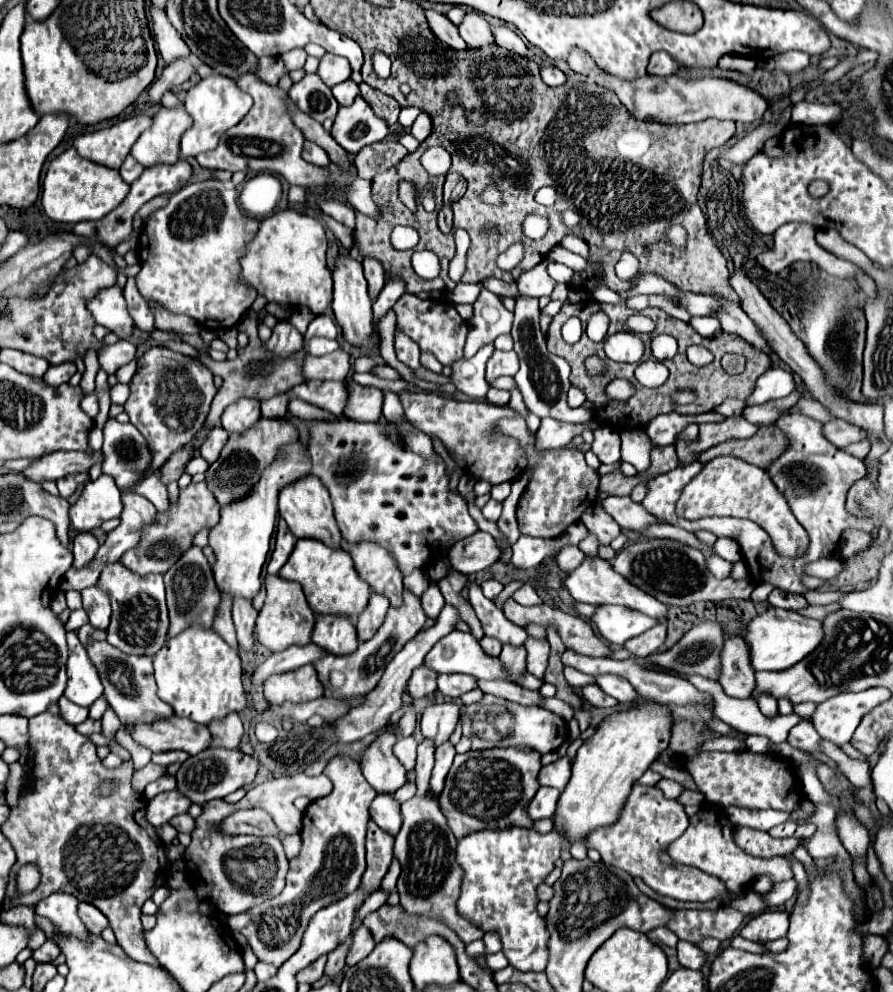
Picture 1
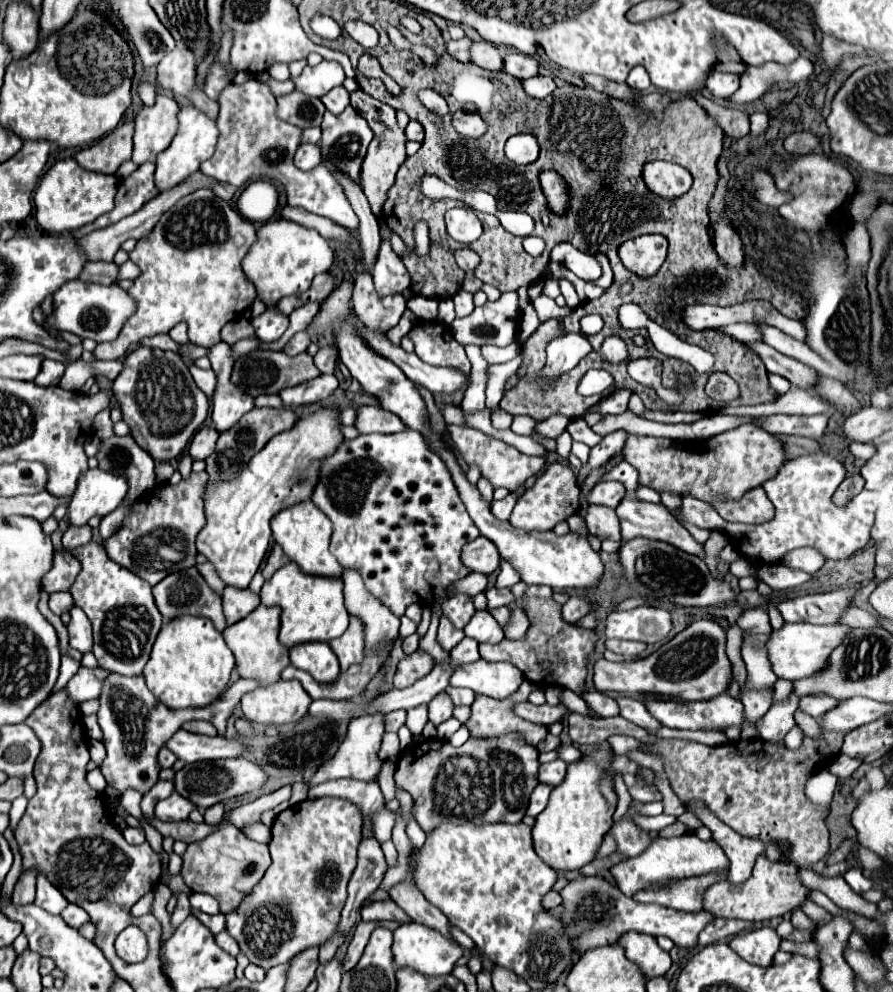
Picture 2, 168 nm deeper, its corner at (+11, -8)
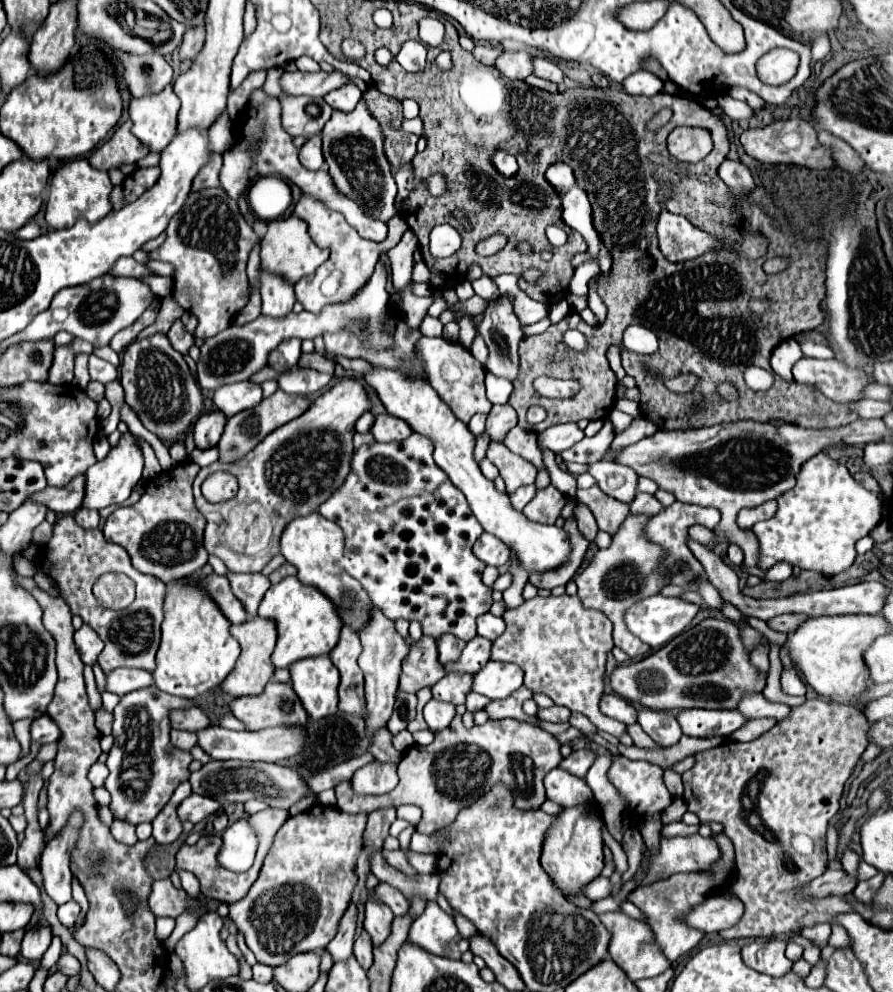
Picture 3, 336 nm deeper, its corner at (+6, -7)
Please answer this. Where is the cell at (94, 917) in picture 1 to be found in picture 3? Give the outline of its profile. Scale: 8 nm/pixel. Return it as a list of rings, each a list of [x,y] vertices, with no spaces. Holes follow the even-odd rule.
[[[68,901],[66,905],[58,907],[58,919],[64,927],[72,927],[80,915],[80,905],[76,901]]]

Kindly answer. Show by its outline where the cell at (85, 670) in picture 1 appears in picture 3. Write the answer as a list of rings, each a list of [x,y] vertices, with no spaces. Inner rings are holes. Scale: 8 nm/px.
[[[114,669],[106,675],[106,691],[116,695],[126,695],[134,689],[142,689],[152,683],[152,673],[140,669]]]

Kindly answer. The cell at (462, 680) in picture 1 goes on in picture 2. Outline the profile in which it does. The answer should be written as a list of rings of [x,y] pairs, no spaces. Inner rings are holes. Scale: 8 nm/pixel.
[[[449,686],[447,692],[453,698],[455,706],[471,706],[473,700],[475,700],[475,692],[469,690],[469,688],[453,688],[453,686]]]

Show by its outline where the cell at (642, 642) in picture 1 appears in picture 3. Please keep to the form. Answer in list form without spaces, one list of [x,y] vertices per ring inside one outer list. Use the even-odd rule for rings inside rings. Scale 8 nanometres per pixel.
[[[626,517],[626,521],[620,525],[620,531],[612,537],[612,545],[608,549],[600,549],[590,565],[576,575],[578,585],[578,597],[584,607],[596,609],[606,613],[606,617],[614,623],[614,645],[620,647],[626,655],[638,657],[650,651],[650,645],[642,643],[638,637],[630,635],[626,629],[622,615],[626,613],[626,607],[634,605],[642,597],[650,597],[660,593],[660,589],[666,585],[658,573],[654,573],[654,565],[658,565],[658,557],[662,557],[662,549],[658,545],[650,545],[642,533],[642,527],[646,525],[648,517]]]

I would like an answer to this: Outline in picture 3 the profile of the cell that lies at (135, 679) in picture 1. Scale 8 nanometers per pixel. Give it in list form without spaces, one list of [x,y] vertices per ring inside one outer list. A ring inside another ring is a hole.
[[[154,687],[136,689],[120,697],[120,703],[112,711],[114,747],[108,753],[106,767],[110,769],[110,775],[104,785],[112,795],[110,809],[114,817],[126,819],[134,825],[152,821],[160,813],[162,805],[166,805],[166,801],[172,797],[174,789],[188,779],[192,755],[170,745],[170,711],[176,707],[194,705],[194,701],[170,697]]]

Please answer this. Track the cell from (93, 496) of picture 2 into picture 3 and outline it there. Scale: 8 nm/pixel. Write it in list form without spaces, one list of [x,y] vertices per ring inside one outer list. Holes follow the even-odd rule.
[[[124,433],[120,443],[110,449],[108,457],[98,461],[94,467],[90,467],[86,471],[86,495],[84,495],[82,507],[100,511],[108,505],[124,503],[130,497],[134,485],[140,481],[142,467],[144,467],[144,459],[142,459],[142,451],[140,451],[136,439],[130,433]]]

